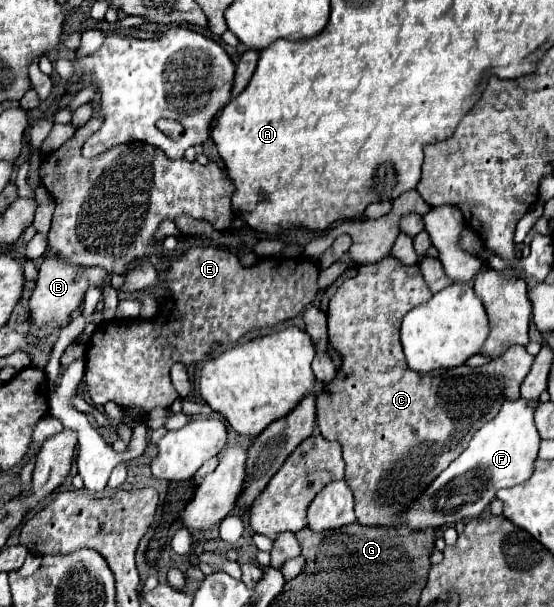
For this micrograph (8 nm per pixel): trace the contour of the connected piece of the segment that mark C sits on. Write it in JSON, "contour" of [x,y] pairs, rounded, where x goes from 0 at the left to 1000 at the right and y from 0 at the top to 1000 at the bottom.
{"contour":[[[708,420],[653,437],[646,453],[625,460],[596,496],[592,558],[596,572],[614,582],[617,601],[606,621],[567,651],[570,690],[588,727],[610,727],[625,759],[625,796],[639,812],[643,855],[653,865],[708,865],[722,845],[751,825],[848,730],[852,717],[877,700],[899,677],[903,664],[939,654],[939,631],[953,618],[964,588],[942,568],[924,568],[910,585],[870,605],[819,605],[801,618],[762,618],[733,605],[722,568],[722,532],[729,519],[780,489],[758,440],[726,437]]]}

